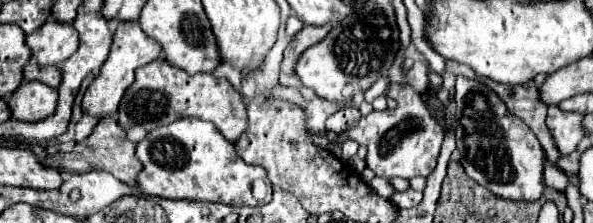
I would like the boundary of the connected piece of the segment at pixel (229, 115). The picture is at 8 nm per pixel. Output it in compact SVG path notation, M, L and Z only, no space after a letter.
M155 59L153 63L139 67L133 85L121 99L117 123L123 129L141 125L147 131L153 131L159 125L167 125L183 117L199 117L201 121L211 121L231 143L239 139L247 127L247 109L243 97L225 77L215 77L213 73L189 75L181 69L175 69L173 65L167 65L163 59Z

